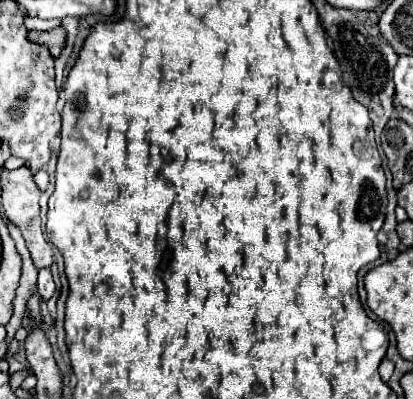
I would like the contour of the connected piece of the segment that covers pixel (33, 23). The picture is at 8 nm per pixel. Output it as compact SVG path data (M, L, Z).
M27 18L25 20L25 26L27 30L51 30L51 28L57 28L61 26L61 20L39 20L39 18Z

